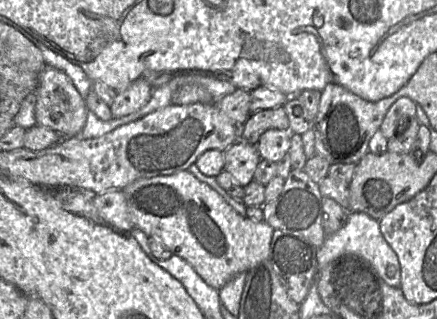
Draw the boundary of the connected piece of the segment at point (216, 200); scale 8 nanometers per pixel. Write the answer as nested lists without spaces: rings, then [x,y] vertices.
[[[188,170],[171,175],[138,179],[123,188],[134,227],[156,238],[168,251],[189,263],[211,287],[219,290],[235,275],[248,272],[269,259],[274,228],[264,221],[252,221],[238,214],[214,189]]]

